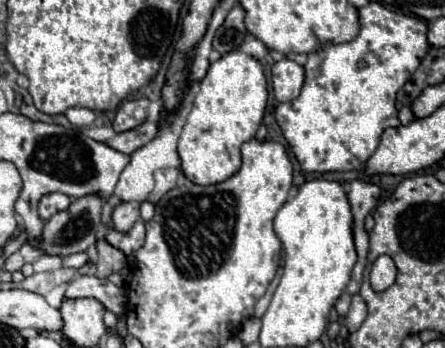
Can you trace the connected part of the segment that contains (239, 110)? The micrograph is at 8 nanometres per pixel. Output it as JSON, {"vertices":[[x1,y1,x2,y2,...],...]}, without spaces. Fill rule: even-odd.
{"vertices":[[233,50,213,62,199,84,199,92,179,138,183,174,199,186,219,184,231,178,241,166,241,144,255,138,265,114,265,104,267,80,259,60]]}

